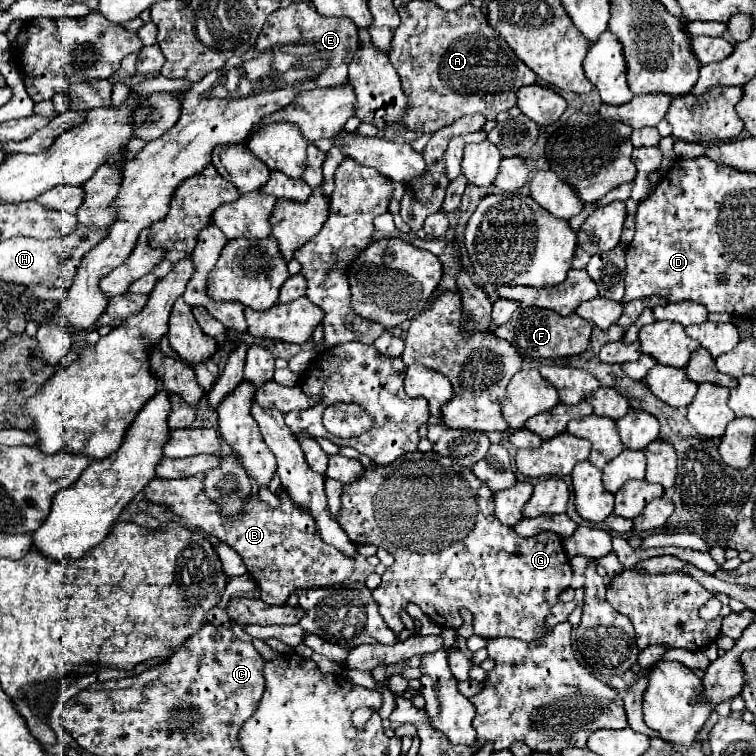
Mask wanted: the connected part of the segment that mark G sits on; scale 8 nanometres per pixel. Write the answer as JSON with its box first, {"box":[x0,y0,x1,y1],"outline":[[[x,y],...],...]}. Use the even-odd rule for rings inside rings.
{"box":[337,450,571,640],"outline":[[[433,450],[431,452],[415,452],[415,454],[405,454],[401,458],[397,458],[393,464],[389,466],[377,466],[377,468],[367,468],[365,474],[353,482],[353,484],[347,484],[343,486],[343,496],[341,496],[341,510],[339,510],[339,518],[337,518],[339,526],[347,532],[347,536],[355,542],[355,544],[375,544],[375,546],[381,546],[385,548],[387,552],[391,552],[395,556],[395,562],[385,570],[385,574],[381,576],[381,584],[373,590],[373,598],[375,602],[379,604],[379,612],[383,616],[383,620],[387,622],[387,626],[399,634],[401,630],[405,630],[405,624],[401,620],[401,612],[407,608],[407,604],[417,604],[423,614],[435,622],[437,626],[441,628],[453,628],[457,630],[461,624],[463,624],[463,618],[459,616],[459,608],[465,606],[471,610],[473,614],[473,628],[475,628],[475,634],[481,636],[481,638],[501,638],[501,636],[509,636],[509,638],[521,638],[521,640],[539,640],[545,630],[547,630],[547,624],[545,624],[545,616],[547,612],[551,610],[551,606],[555,606],[559,602],[559,594],[569,588],[571,584],[571,564],[569,564],[569,558],[567,554],[563,552],[563,544],[561,544],[561,538],[557,534],[553,534],[551,530],[543,530],[531,538],[519,538],[513,528],[509,526],[503,526],[499,520],[495,520],[495,514],[493,514],[493,492],[487,490],[487,486],[483,486],[483,482],[479,482],[479,478],[475,478],[475,474],[465,468],[465,466],[459,466],[455,462],[451,462],[451,458],[443,458],[439,454],[435,454]]]}

